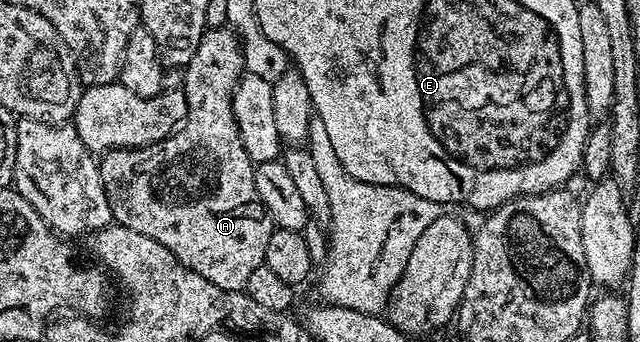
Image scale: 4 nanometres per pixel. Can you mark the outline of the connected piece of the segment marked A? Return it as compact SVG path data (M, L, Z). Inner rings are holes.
M208 28L202 39L197 43L197 51L185 62L187 69L183 73L181 88L187 100L187 115L183 119L183 124L175 132L170 133L163 141L158 141L155 145L145 145L141 149L111 149L98 158L97 164L101 183L105 191L105 198L108 199L109 211L111 212L114 224L129 227L129 231L141 231L141 235L149 235L149 239L157 239L161 247L169 247L173 255L185 267L189 267L197 275L209 279L222 289L232 291L246 290L249 283L249 275L252 271L257 271L257 267L263 264L265 259L265 247L269 247L269 235L273 228L271 216L267 213L266 207L261 203L257 195L257 183L255 182L256 162L245 151L245 145L241 143L241 135L237 127L237 119L233 115L233 95L239 85L239 78L243 76L243 49L239 45L239 38L235 36L230 28L223 29Z

